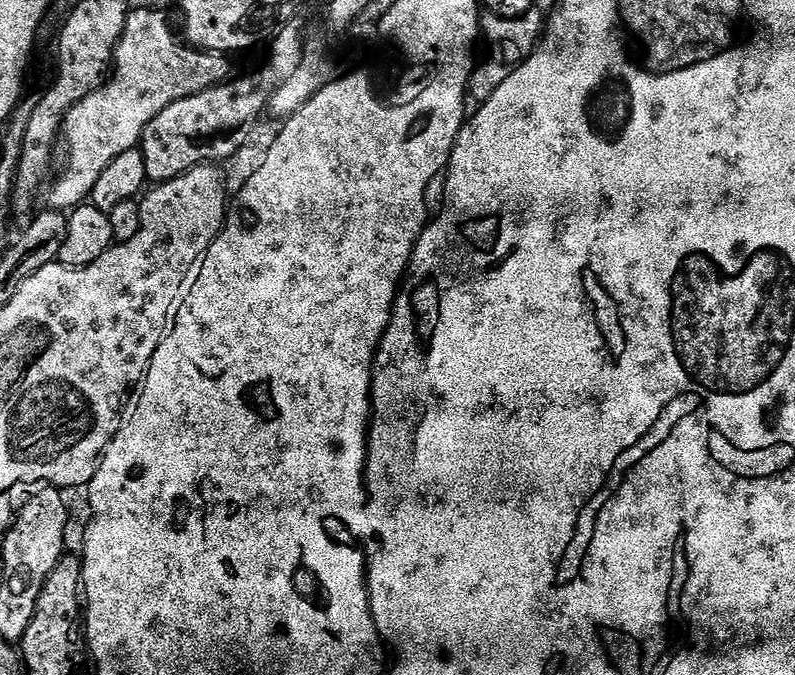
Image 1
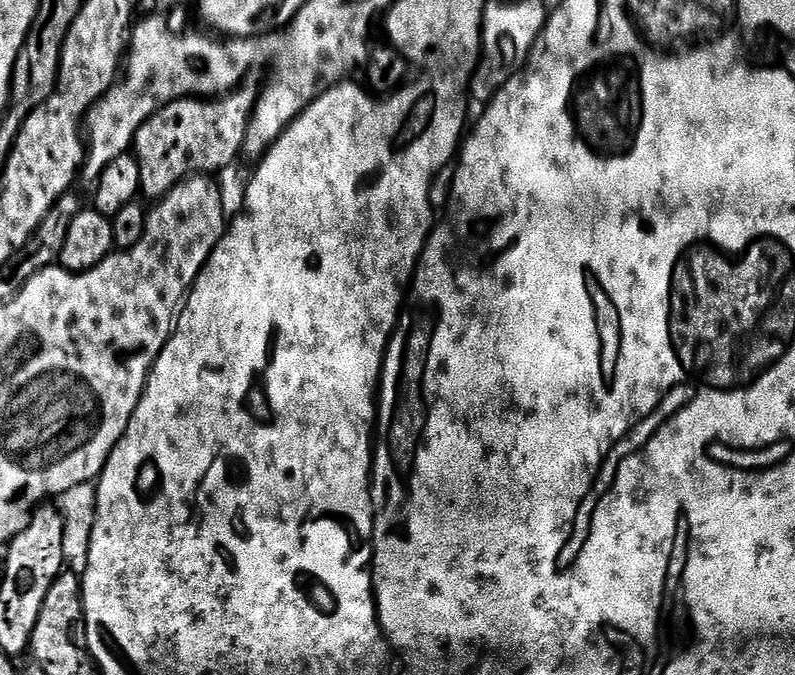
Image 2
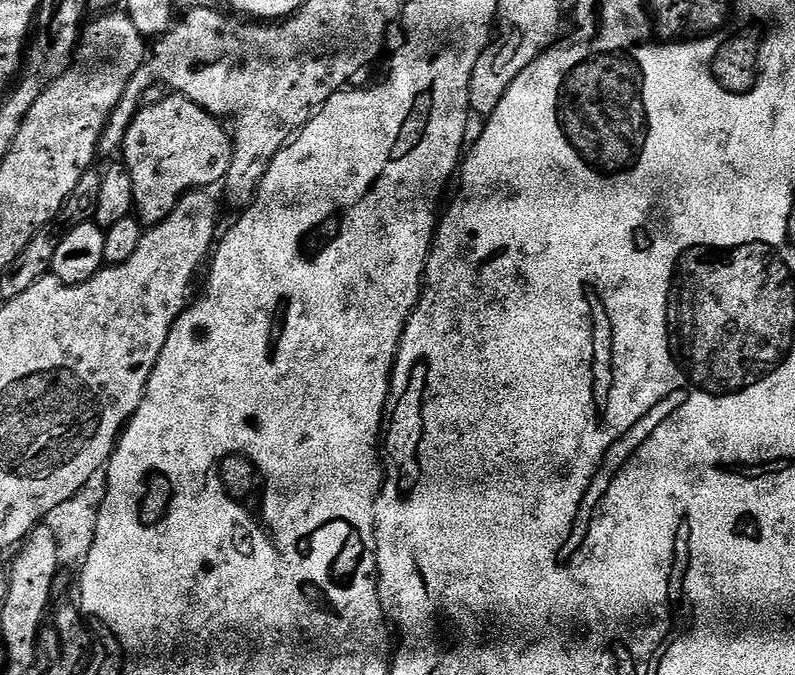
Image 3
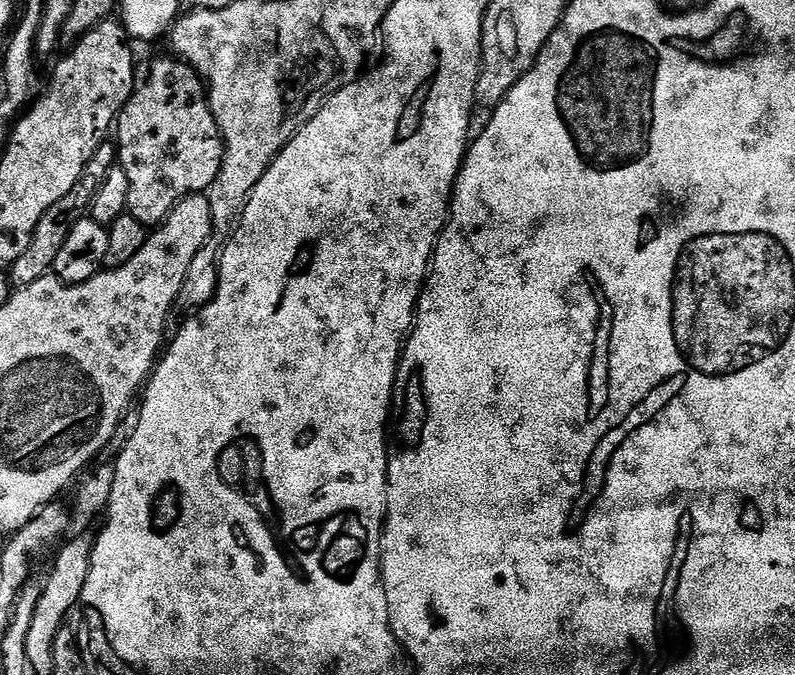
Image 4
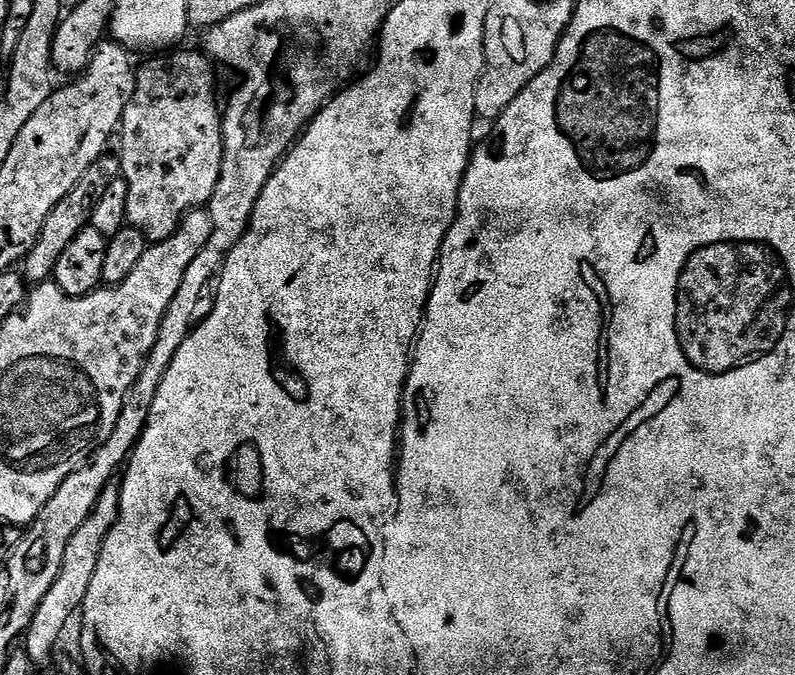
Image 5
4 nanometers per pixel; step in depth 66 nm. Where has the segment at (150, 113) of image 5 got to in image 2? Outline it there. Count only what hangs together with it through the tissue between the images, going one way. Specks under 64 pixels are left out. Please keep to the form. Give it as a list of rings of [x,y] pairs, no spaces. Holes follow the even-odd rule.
[[[249,78],[240,85],[239,88],[219,97],[219,98],[185,98],[182,100],[174,100],[166,105],[165,108],[160,108],[155,114],[139,130],[136,131],[136,139],[134,141],[134,155],[138,162],[138,170],[142,170],[142,182],[140,183],[141,193],[146,197],[149,196],[149,201],[155,202],[161,196],[165,196],[176,184],[180,184],[183,180],[187,180],[189,176],[197,174],[217,174],[223,168],[228,168],[236,160],[236,155],[241,155],[244,147],[244,139],[246,138],[246,130],[248,129],[248,121],[252,118],[252,109],[256,106],[256,99],[259,96],[259,85],[255,84],[255,79]]]

